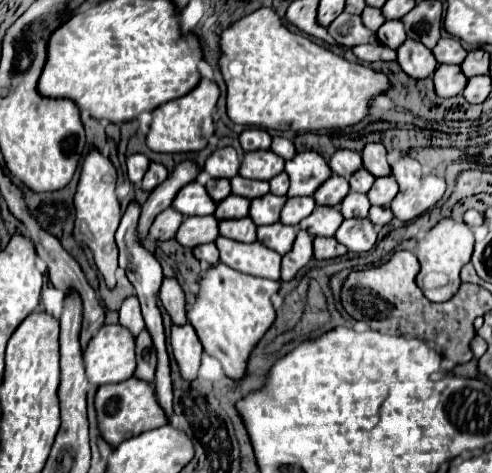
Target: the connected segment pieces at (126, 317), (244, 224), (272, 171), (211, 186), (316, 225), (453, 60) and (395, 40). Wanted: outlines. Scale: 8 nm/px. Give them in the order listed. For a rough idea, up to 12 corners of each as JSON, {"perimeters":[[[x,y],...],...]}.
{"perimeters":[[[126,298],[118,314],[132,336],[144,330],[138,298]],[[246,218],[222,220],[220,236],[238,242],[256,240],[256,224]],[[272,150],[248,152],[240,176],[270,180],[284,170]],[[210,178],[206,190],[214,202],[232,192],[226,178]],[[316,206],[298,226],[310,236],[334,236],[338,206]],[[456,38],[434,46],[438,64],[462,64],[468,54]],[[386,20],[376,32],[378,42],[398,50],[406,40],[400,20]]]}

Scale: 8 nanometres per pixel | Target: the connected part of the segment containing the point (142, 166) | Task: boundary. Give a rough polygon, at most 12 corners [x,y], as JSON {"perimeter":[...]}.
{"perimeter":[[144,154],[128,156],[128,178],[140,186],[150,160]]}

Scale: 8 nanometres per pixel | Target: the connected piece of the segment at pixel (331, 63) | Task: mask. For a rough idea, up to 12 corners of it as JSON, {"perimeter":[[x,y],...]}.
{"perimeter":[[272,8],[220,36],[234,124],[318,132],[388,78]]}

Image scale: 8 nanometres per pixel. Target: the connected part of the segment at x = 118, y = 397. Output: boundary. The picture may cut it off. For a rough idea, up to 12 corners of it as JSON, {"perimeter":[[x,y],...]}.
{"perimeter":[[138,378],[94,394],[98,432],[112,448],[166,424]]}

